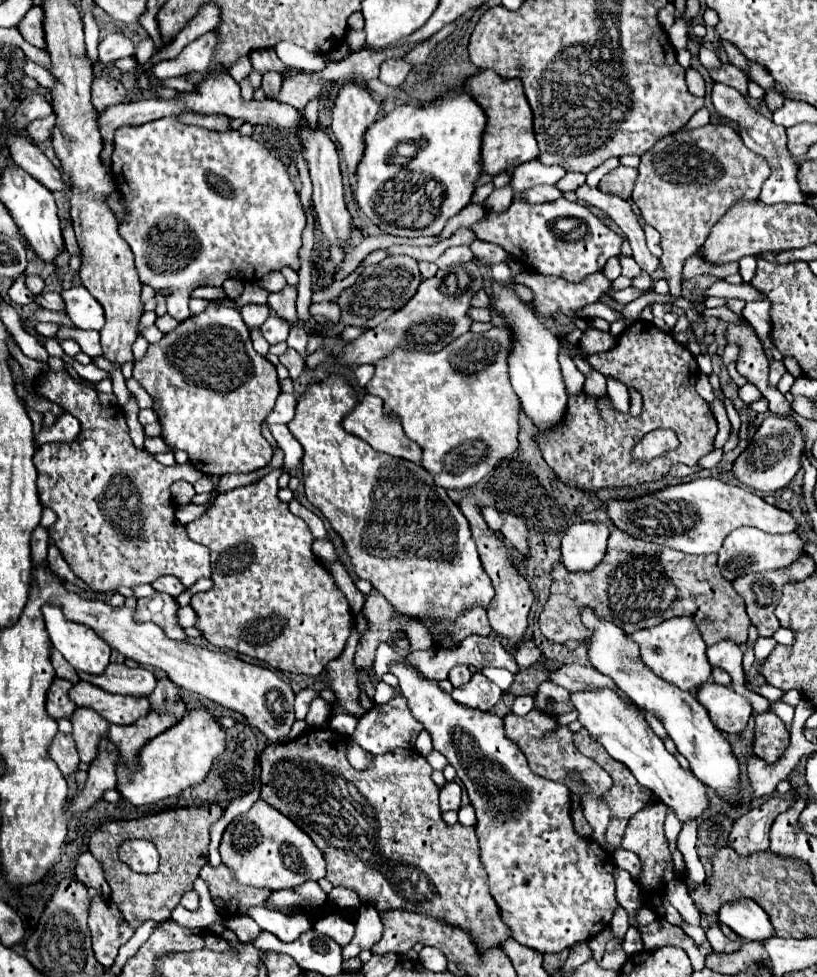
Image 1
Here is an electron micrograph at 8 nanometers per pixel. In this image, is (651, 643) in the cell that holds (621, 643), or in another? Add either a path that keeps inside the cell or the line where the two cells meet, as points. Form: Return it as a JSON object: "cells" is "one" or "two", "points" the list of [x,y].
{"cells":"two","points":[[631,635],[631,638],[636,640],[640,646],[640,657],[643,659],[643,662],[649,668],[652,668],[659,678],[682,689]]}

